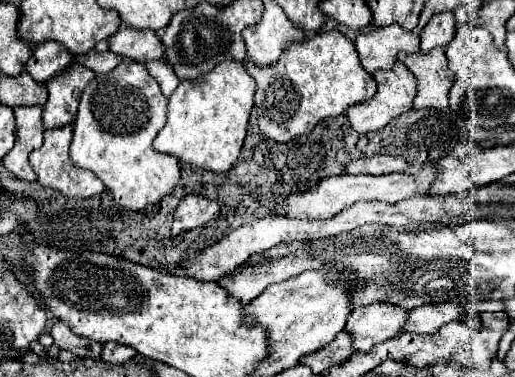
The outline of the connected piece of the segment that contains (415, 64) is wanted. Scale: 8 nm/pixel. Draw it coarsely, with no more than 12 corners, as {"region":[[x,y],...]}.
{"region":[[444,49],[400,53],[418,79],[414,109],[446,109],[454,73]]}

